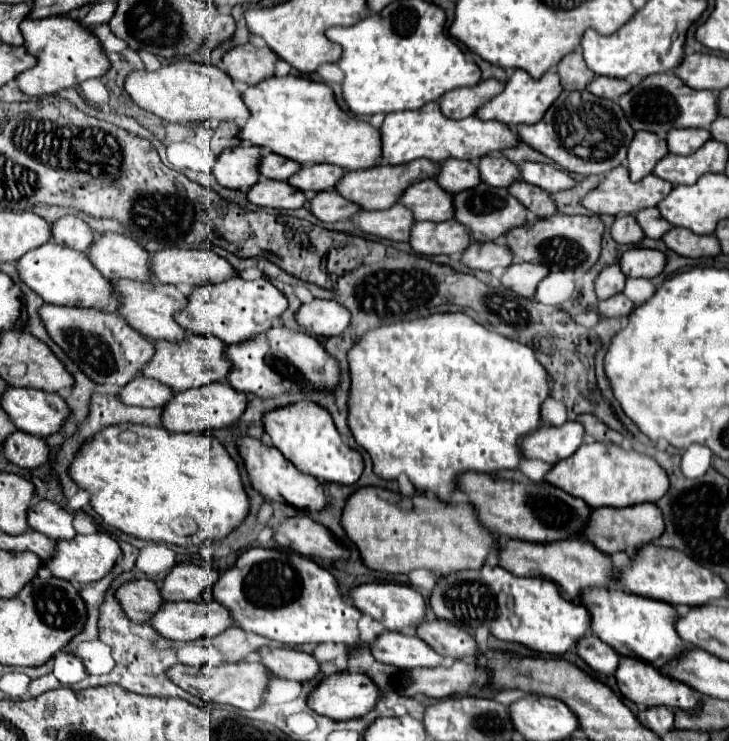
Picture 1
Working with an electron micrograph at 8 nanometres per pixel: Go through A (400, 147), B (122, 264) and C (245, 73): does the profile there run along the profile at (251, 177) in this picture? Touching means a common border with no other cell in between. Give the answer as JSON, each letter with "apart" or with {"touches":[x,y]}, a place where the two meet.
{"A":"apart","B":"apart","C":"apart"}

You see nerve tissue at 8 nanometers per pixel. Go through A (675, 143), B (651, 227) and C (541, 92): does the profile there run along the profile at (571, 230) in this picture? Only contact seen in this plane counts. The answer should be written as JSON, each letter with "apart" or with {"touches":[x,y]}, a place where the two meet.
{"A":"apart","B":"apart","C":"apart"}

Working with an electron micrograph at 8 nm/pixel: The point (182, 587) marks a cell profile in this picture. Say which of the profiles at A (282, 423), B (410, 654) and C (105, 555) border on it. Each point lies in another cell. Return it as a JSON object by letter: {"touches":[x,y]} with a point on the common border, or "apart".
{"A":"apart","B":"apart","C":"apart"}

